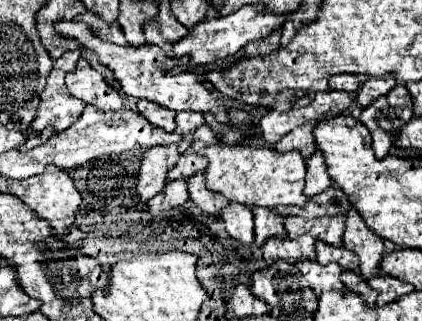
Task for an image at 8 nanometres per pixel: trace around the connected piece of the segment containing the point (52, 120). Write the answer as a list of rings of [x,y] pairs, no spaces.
[[[79,49],[67,51],[63,57],[55,59],[53,69],[47,77],[47,85],[41,93],[37,117],[31,121],[33,131],[41,131],[43,127],[53,127],[57,131],[63,131],[69,127],[69,123],[75,123],[75,117],[81,115],[85,103],[69,95],[69,91],[63,87],[65,73],[75,69],[77,53],[81,51]]]

